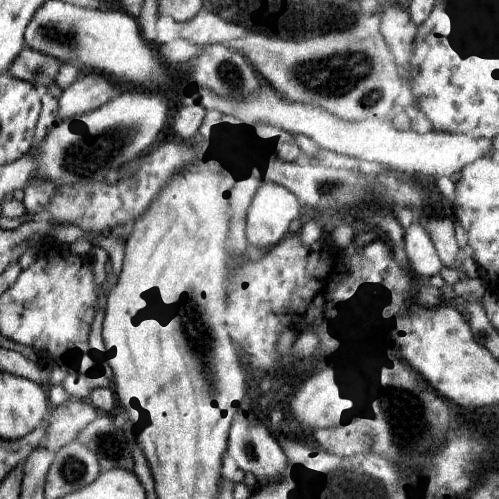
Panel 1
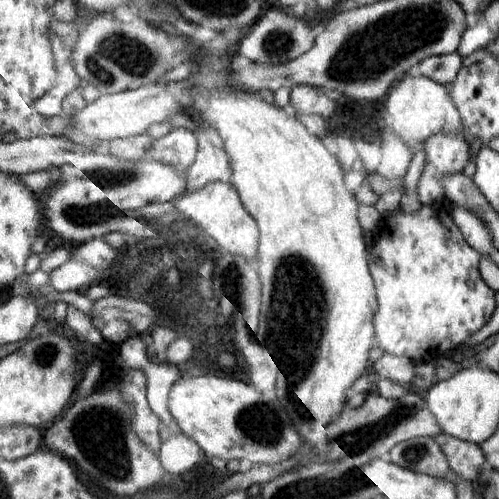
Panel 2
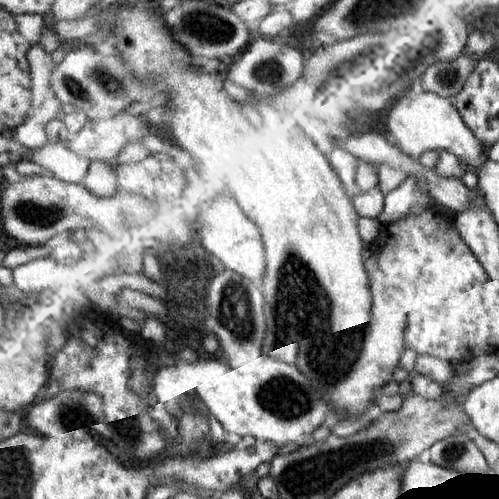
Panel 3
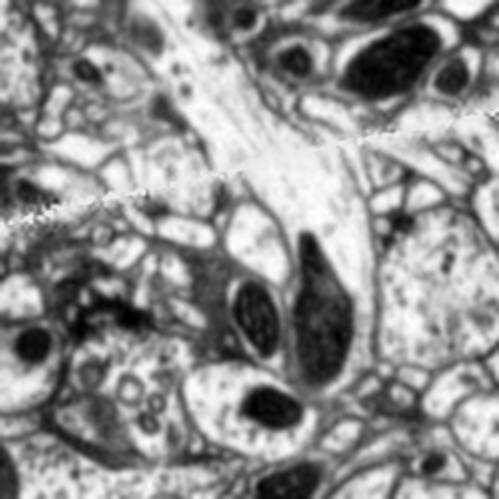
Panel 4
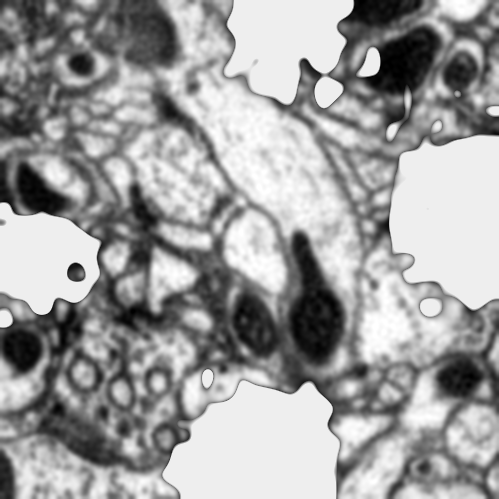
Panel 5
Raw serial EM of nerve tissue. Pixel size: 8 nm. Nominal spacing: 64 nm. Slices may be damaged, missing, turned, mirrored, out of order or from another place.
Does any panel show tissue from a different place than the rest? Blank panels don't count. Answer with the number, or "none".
none

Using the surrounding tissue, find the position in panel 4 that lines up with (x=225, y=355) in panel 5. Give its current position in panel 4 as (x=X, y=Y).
(x=233, y=353)

